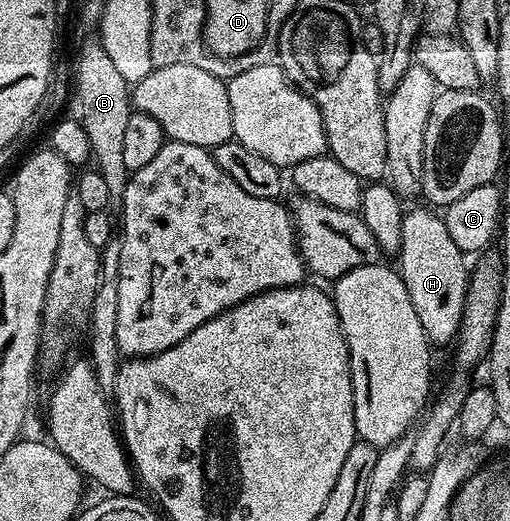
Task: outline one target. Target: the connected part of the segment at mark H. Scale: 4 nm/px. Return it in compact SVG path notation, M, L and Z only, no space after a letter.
M407 208L402 214L402 246L397 252L396 268L402 274L404 287L408 287L408 299L412 299L424 335L431 346L438 347L457 338L470 278L467 258L456 247L452 235L448 235L445 220L439 214L437 217L433 208L425 208Z

